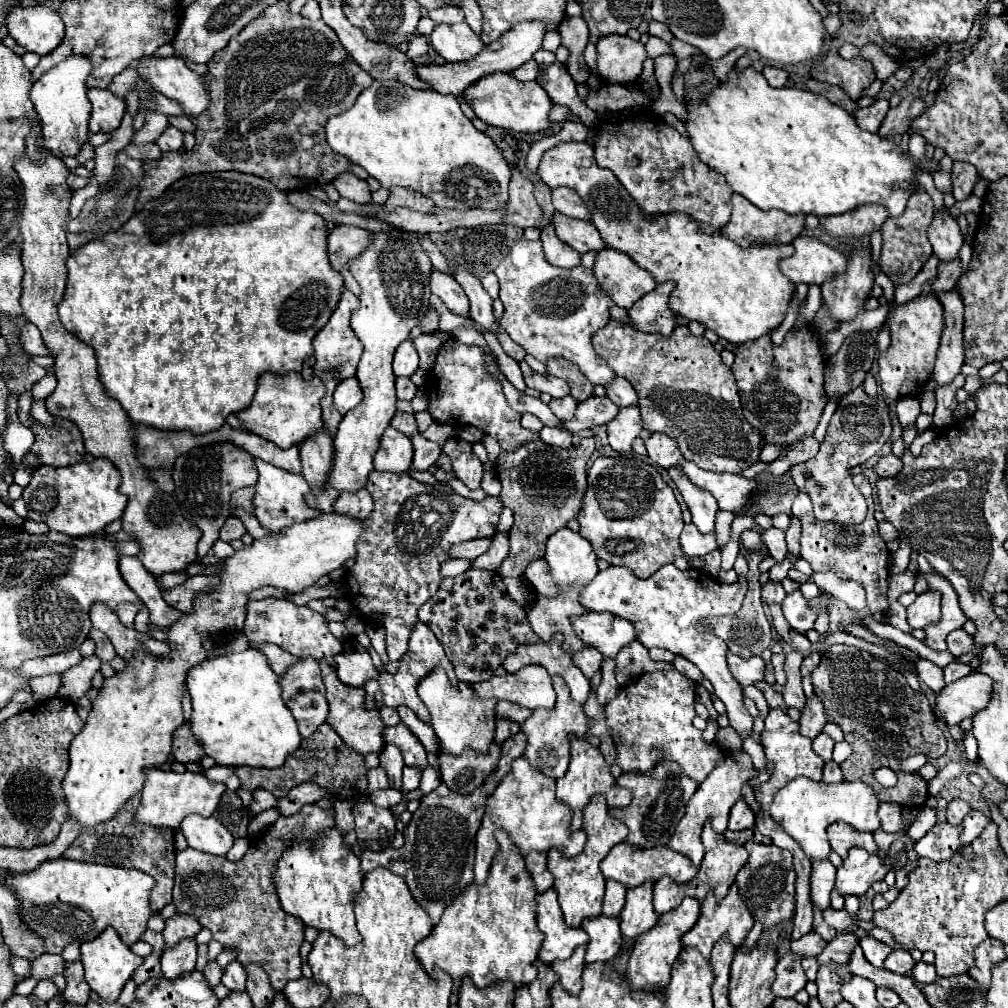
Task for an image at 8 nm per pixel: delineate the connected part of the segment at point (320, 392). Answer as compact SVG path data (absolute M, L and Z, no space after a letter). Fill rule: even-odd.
M266 372L258 378L256 394L254 394L254 400L250 402L250 406L240 410L236 416L244 430L248 430L256 436L268 438L270 442L274 442L280 448L288 448L288 446L298 444L304 438L312 436L320 428L322 396L324 396L324 384L316 376L306 382L298 374L276 376L276 374Z

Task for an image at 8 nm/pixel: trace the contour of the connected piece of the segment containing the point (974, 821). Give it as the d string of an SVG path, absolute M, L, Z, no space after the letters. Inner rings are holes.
M970 810L968 812L968 816L964 818L964 834L962 834L962 844L968 844L968 842L972 842L974 838L978 838L980 836L980 832L986 828L990 824L990 818L988 816L984 816L982 812L978 812L978 810Z

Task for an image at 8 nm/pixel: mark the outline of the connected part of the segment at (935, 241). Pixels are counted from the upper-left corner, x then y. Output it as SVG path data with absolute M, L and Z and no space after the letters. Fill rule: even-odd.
M942 208L934 214L934 220L928 228L928 240L934 248L934 254L940 260L948 262L958 256L958 250L960 250L964 238L962 238L956 218L950 216L948 208Z

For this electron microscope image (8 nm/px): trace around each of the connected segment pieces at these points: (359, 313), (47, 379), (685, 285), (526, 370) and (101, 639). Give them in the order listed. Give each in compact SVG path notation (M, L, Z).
M374 234L374 242L372 246L368 246L368 250L352 260L350 270L354 274L354 278L358 280L360 288L362 288L362 296L360 296L360 308L352 314L352 330L356 332L356 336L360 338L360 342L364 344L364 354L360 358L358 364L358 372L356 378L360 380L362 392L364 392L364 400L350 410L340 426L338 432L334 436L334 466L330 470L330 478L328 478L328 486L320 488L320 490L310 490L310 494L306 494L306 504L314 510L320 512L332 512L332 504L336 502L338 494L342 492L358 492L366 486L366 478L368 474L374 470L372 466L372 456L376 454L378 442L386 430L386 426L390 424L392 416L396 414L396 390L394 390L394 372L392 372L392 358L394 352L398 348L398 344L402 340L410 338L410 330L418 324L418 316L422 318L428 310L428 298L430 298L430 290L428 290L428 278L430 278L430 270L432 270L432 262L428 258L428 254L422 250L416 234Z
M46 374L40 382L36 382L32 386L32 396L34 396L34 400L36 398L48 398L54 392L54 388L56 388L56 376L54 374Z
M588 142L556 144L544 152L538 174L550 188L568 186L578 192L606 248L628 254L640 268L652 274L656 284L666 280L676 282L668 300L674 314L700 322L730 344L760 338L770 328L782 324L794 284L778 270L778 262L792 256L792 244L752 244L742 248L722 232L702 232L686 214L668 212L646 216L612 170L596 164L594 148Z
M524 362L524 368L522 368L522 374L524 374L526 386L536 388L541 393L548 393L552 398L564 398L564 396L570 394L570 388L564 380L548 376L548 374L536 374L526 362Z
M92 628L90 634L88 634L88 638L94 640L94 644L96 644L96 656L98 656L102 662L110 662L110 660L116 656L114 646L112 646L112 642L108 642L108 638L106 638L104 632Z

